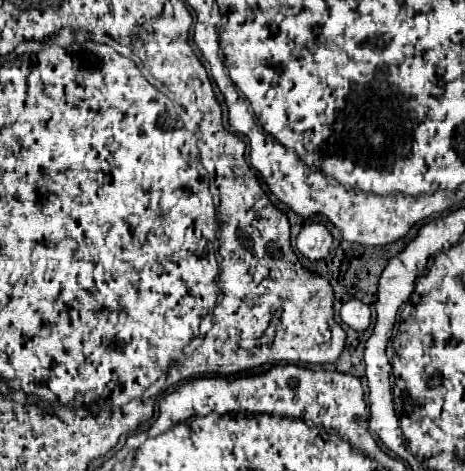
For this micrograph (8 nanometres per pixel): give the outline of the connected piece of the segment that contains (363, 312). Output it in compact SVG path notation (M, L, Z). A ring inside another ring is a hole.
M351 298L341 308L341 320L345 324L349 324L353 330L363 332L371 324L371 310L365 302L361 302L357 298Z

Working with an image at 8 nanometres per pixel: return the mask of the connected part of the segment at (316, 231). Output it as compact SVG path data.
M305 224L297 236L297 250L309 260L321 260L329 254L331 234L323 224Z

